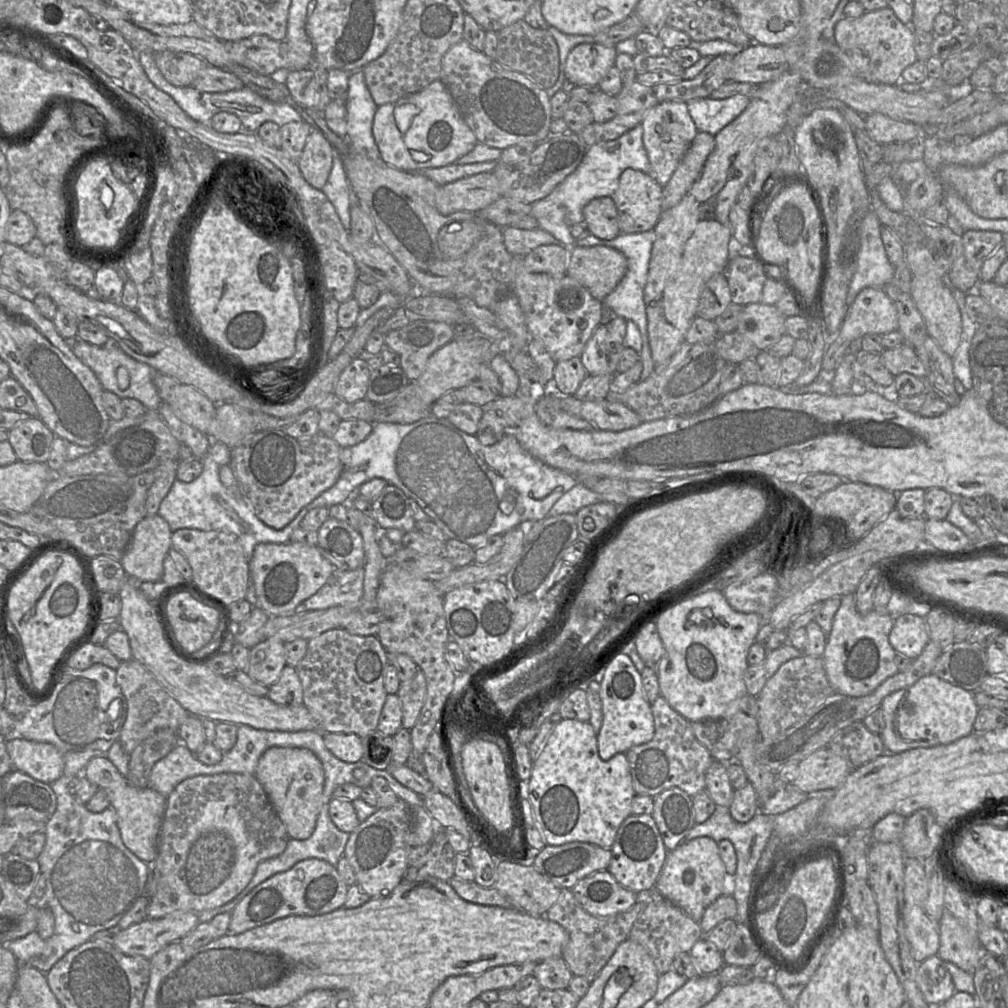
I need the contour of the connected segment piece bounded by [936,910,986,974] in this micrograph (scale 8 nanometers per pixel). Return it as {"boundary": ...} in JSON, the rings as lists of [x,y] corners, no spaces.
{"boundary":[[[945,910],[939,922],[939,935],[940,942],[936,956],[973,974],[980,956],[986,952],[978,936],[971,936],[967,929]]]}

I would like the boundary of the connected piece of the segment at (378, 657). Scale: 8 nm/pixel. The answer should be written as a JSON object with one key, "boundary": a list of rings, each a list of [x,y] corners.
{"boundary":[[[343,628],[328,630],[308,640],[305,657],[295,667],[303,687],[303,705],[310,711],[323,733],[356,734],[365,737],[377,730],[388,693],[384,678],[390,665],[388,652],[375,635],[353,635]]]}

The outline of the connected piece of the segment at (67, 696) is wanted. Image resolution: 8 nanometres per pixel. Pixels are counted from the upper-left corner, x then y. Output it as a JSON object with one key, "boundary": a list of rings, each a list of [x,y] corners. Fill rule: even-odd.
{"boundary":[[[95,664],[85,670],[68,668],[60,682],[56,685],[51,697],[43,702],[34,703],[23,715],[15,716],[13,732],[7,735],[6,740],[24,738],[36,742],[52,744],[61,753],[64,768],[62,775],[55,781],[72,779],[74,774],[83,775],[87,766],[86,754],[100,749],[103,756],[118,741],[126,716],[126,704],[121,689],[116,682],[116,669],[103,664]]]}

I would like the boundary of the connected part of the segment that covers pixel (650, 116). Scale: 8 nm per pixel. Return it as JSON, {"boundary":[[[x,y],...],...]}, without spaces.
{"boundary":[[[676,101],[663,102],[652,107],[645,114],[640,125],[643,128],[643,145],[653,177],[663,188],[689,149],[698,133],[697,128],[688,112],[686,103]]]}

